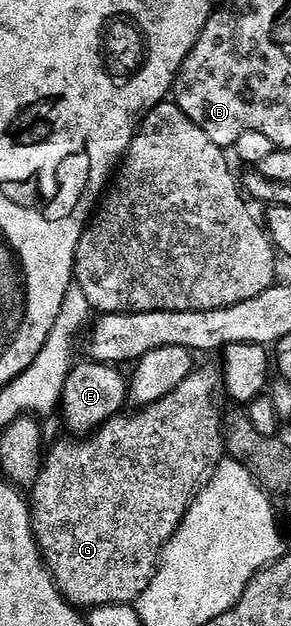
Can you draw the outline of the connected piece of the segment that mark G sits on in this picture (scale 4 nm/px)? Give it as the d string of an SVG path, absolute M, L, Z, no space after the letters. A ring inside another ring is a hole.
M197 366L178 385L172 393L166 393L162 401L149 407L133 410L133 415L121 413L109 423L103 423L97 431L87 437L64 437L61 443L47 448L44 456L44 468L38 473L38 481L30 489L30 510L32 512L32 532L36 535L36 544L40 547L40 556L48 570L52 572L52 580L56 582L56 590L77 609L91 609L100 606L114 606L116 603L135 604L140 594L150 585L156 568L160 562L160 554L170 537L178 529L178 525L186 517L189 505L196 497L196 492L207 484L216 472L216 466L226 458L224 450L224 415L216 404L216 390L222 387L222 375L212 367Z

